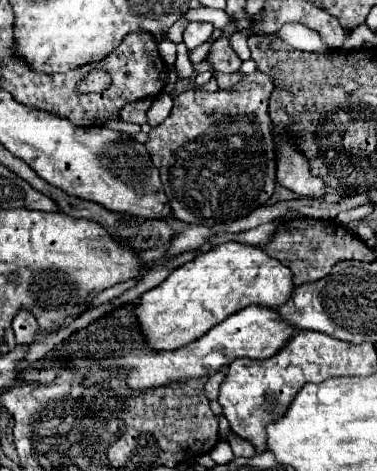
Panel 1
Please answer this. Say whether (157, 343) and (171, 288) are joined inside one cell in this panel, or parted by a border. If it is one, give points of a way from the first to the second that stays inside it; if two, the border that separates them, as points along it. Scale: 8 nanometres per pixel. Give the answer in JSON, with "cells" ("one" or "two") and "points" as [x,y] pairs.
{"cells":"one","points":[[166,322]]}

